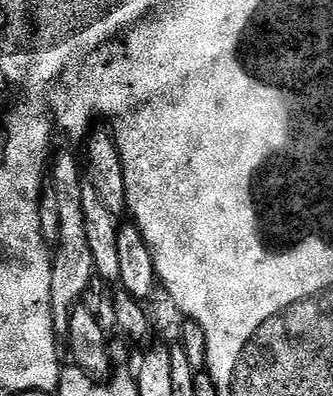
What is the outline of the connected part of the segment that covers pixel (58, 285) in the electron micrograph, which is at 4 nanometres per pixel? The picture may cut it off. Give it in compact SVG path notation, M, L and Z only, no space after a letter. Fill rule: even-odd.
M57 151L55 153L54 159L50 164L50 186L54 189L56 196L58 197L58 211L59 216L62 221L62 227L60 233L58 234L58 242L54 245L54 255L52 256L52 273L50 274L50 306L52 307L52 317L54 318L54 330L56 331L57 337L64 338L67 337L68 327L70 326L70 320L72 318L72 312L75 308L81 307L84 295L88 292L88 287L91 286L92 280L94 281L94 277L96 276L96 267L94 266L94 254L90 254L90 245L88 245L88 238L86 235L86 217L82 211L82 186L86 182L85 173L82 171L81 161L78 159L76 161L76 156L72 152L60 152Z

